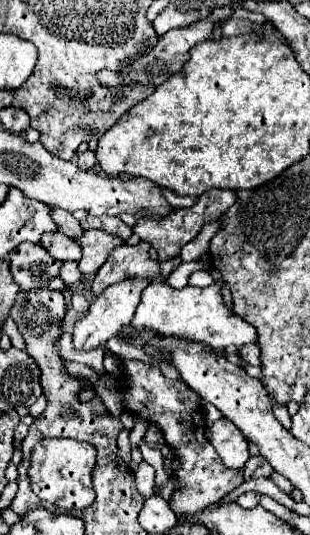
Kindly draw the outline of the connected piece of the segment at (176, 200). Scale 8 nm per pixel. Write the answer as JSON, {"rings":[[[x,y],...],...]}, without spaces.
{"rings":[[[159,187],[161,189],[161,193],[163,193],[163,197],[169,201],[169,205],[173,205],[175,209],[177,207],[191,207],[197,199],[195,197],[181,197],[181,195],[177,195],[177,193],[171,193],[169,189],[165,189],[165,187]]]}

